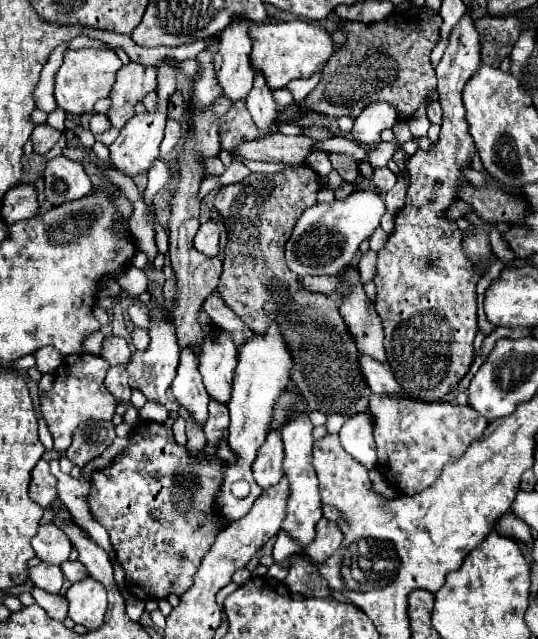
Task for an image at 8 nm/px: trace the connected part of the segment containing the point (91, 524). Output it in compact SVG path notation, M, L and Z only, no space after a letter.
M57 460L49 462L49 466L51 466L51 472L59 480L57 492L59 492L59 498L63 500L63 504L67 506L67 510L71 512L73 522L77 526L81 526L89 534L91 540L95 540L99 546L103 546L111 560L115 560L115 554L113 554L113 548L111 548L109 536L107 536L107 530L93 518L93 514L89 510L89 504L87 504L87 494L91 490L91 480L87 480L83 476L81 478L73 478L69 474L63 474L59 470L59 462Z

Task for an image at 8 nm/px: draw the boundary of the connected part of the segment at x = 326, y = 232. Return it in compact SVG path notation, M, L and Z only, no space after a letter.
M355 190L347 198L335 198L333 202L325 204L317 202L301 214L293 228L285 248L287 266L299 276L339 274L339 270L353 262L355 254L359 252L359 244L371 238L371 234L379 228L383 214L385 202L373 190Z

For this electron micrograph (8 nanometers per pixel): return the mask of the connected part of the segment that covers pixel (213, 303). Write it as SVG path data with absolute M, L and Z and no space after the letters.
M215 290L209 294L209 298L203 304L203 310L207 312L207 316L211 318L213 328L217 328L219 332L225 332L231 336L233 344L239 348L241 344L245 344L245 340L253 338L253 332L247 328L247 324L225 304L225 300L221 298L221 294Z

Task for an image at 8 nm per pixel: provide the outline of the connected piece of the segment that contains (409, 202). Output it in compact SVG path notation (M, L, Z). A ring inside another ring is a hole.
M467 10L463 18L453 26L449 36L449 46L437 66L437 92L439 104L443 108L443 124L439 142L433 144L429 152L417 150L409 158L407 174L411 178L411 186L407 190L405 206L395 216L395 230L389 236L385 248L377 254L377 300L375 310L383 322L385 334L385 354L387 362L401 382L403 392L411 398L419 400L439 400L449 390L453 390L459 380L467 374L473 360L473 338L477 334L477 294L475 286L481 280L481 272L473 268L473 264L465 258L461 250L461 230L455 222L443 220L441 212L457 200L457 182L465 178L463 168L469 168L469 158L475 154L475 142L469 134L469 124L465 120L465 106L461 100L461 90L467 80L481 66L481 42L479 34L473 26L473 18Z

